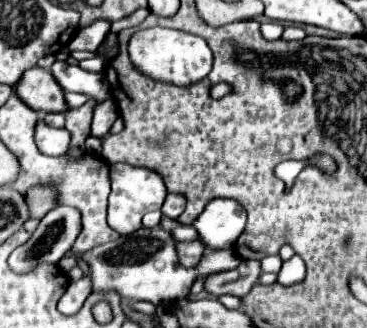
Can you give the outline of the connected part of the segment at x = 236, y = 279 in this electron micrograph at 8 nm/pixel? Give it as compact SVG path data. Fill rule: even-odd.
M241 261L241 265L235 271L221 271L213 273L205 281L205 289L219 297L219 295L235 295L245 297L251 287L259 281L261 265L259 261Z

